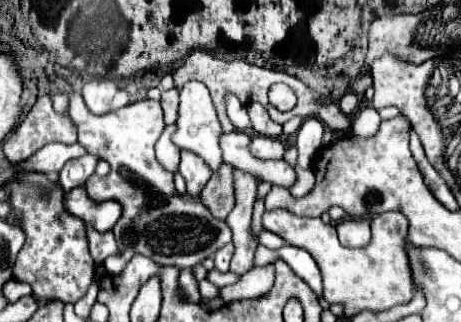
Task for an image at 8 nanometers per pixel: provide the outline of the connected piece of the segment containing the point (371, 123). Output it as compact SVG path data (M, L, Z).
M365 108L365 110L361 110L361 112L355 116L355 120L353 120L353 124L351 124L351 130L353 130L355 136L367 138L367 136L375 134L375 130L379 128L379 122L381 122L381 118L379 118L377 110L375 110L375 108Z

